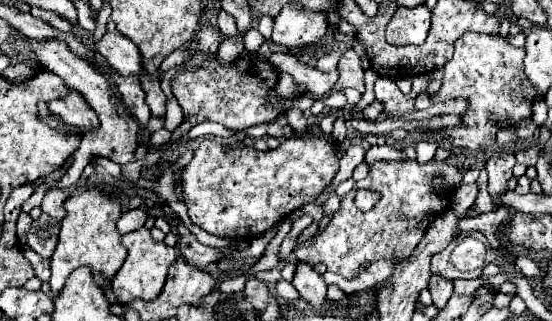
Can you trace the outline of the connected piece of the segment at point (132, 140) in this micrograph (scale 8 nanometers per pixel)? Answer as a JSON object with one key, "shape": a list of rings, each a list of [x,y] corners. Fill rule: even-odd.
{"shape":[[[29,39],[29,43],[31,43],[33,51],[37,53],[37,57],[43,61],[45,69],[60,76],[70,89],[81,93],[87,103],[97,113],[99,121],[101,121],[101,125],[95,128],[75,127],[64,124],[66,130],[75,130],[75,133],[81,134],[82,143],[72,156],[73,161],[71,166],[55,187],[65,190],[71,185],[77,184],[85,166],[91,159],[91,155],[107,157],[107,159],[115,161],[117,165],[125,165],[129,161],[135,161],[135,149],[139,147],[141,127],[133,121],[133,117],[119,103],[119,99],[115,97],[113,89],[109,87],[105,75],[99,73],[99,71],[95,71],[95,67],[91,67],[89,63],[83,63],[83,59],[75,57],[69,51],[69,47],[65,47],[59,41],[39,41],[37,43],[37,39]]]}

